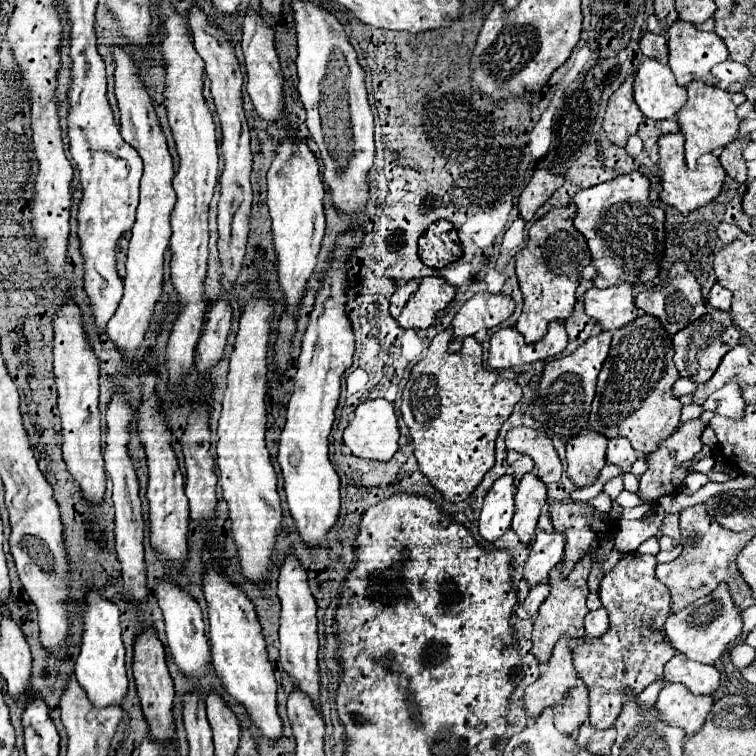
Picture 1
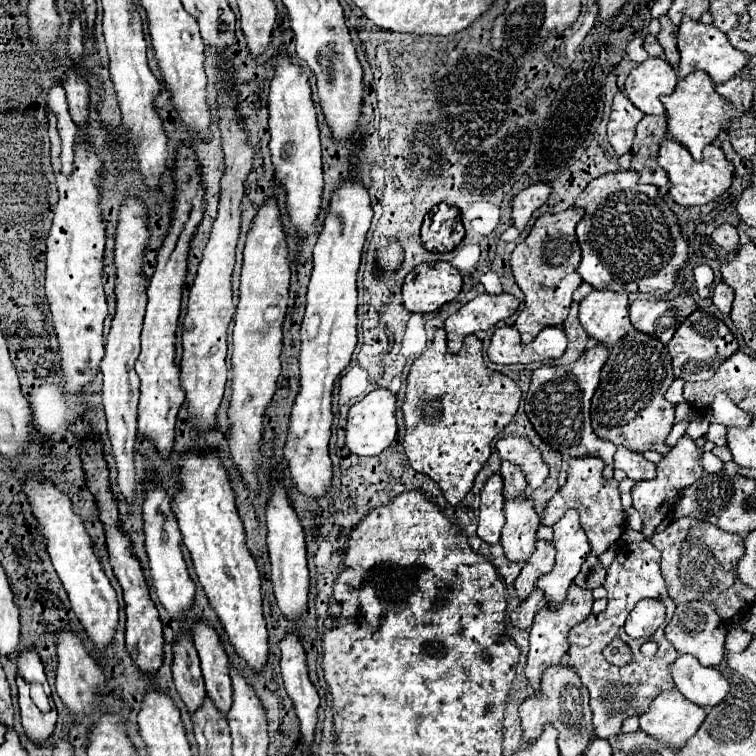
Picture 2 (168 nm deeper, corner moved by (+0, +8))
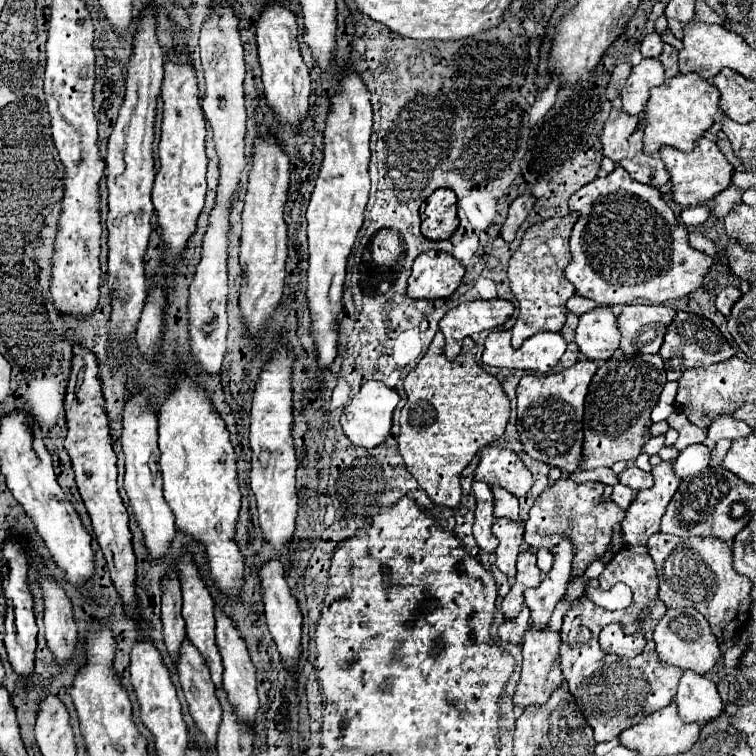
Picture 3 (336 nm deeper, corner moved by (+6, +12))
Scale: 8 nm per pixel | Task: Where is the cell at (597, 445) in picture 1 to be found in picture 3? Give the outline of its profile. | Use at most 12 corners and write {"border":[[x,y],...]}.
{"border":[[561,476],[529,510],[525,544],[569,538],[571,578],[605,554],[625,510]]}

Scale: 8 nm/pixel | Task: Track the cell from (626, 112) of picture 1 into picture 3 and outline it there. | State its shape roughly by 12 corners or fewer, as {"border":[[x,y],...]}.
{"border":[[613,108],[599,136],[603,156],[619,164],[639,116]]}

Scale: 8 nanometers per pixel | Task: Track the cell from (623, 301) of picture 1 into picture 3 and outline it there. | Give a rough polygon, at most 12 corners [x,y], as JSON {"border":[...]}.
{"border":[[611,308],[581,316],[575,338],[587,360],[611,360],[621,340]]}

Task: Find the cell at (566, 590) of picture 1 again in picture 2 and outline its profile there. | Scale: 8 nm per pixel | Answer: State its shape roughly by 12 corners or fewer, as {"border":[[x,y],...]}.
{"border":[[573,582],[559,606],[545,604],[529,632],[525,676],[535,690],[559,664],[569,630],[591,614],[591,590]]}

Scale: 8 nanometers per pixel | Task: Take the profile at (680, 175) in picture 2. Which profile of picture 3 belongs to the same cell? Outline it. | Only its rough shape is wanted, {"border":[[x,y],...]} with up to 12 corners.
{"border":[[705,136],[693,152],[659,156],[673,200],[705,204],[731,184],[733,166]]}

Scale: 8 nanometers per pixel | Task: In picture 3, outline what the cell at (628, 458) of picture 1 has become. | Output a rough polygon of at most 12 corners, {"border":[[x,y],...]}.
{"border":[[631,464],[619,482],[633,492],[653,486],[653,474]]}

